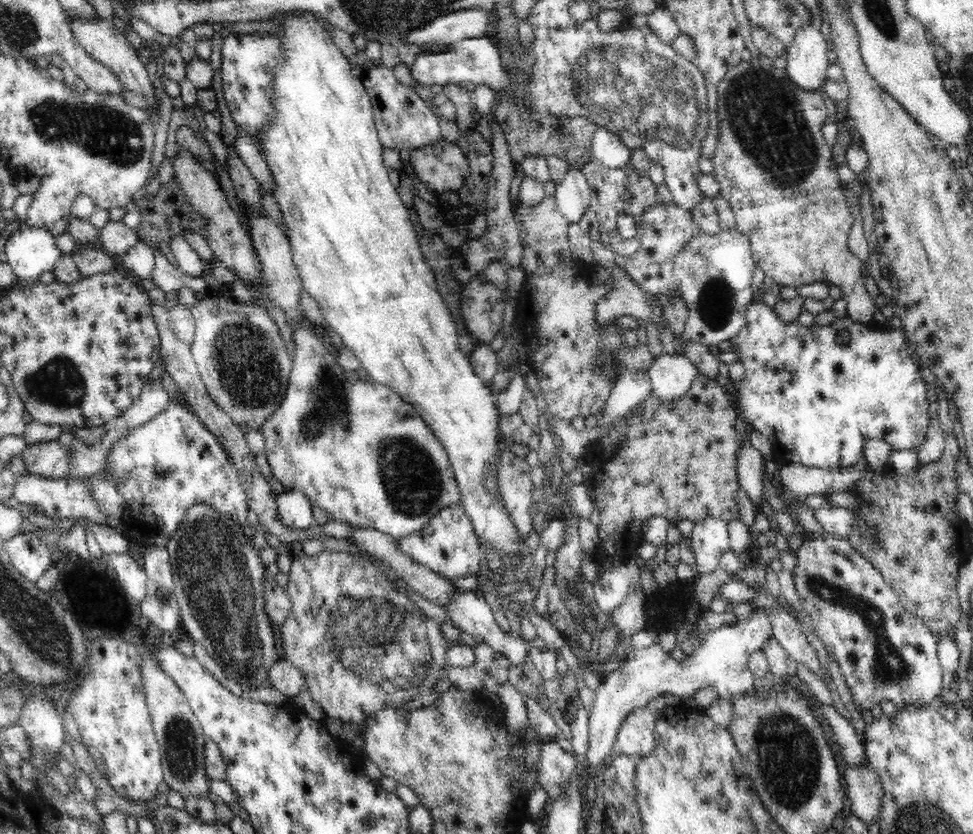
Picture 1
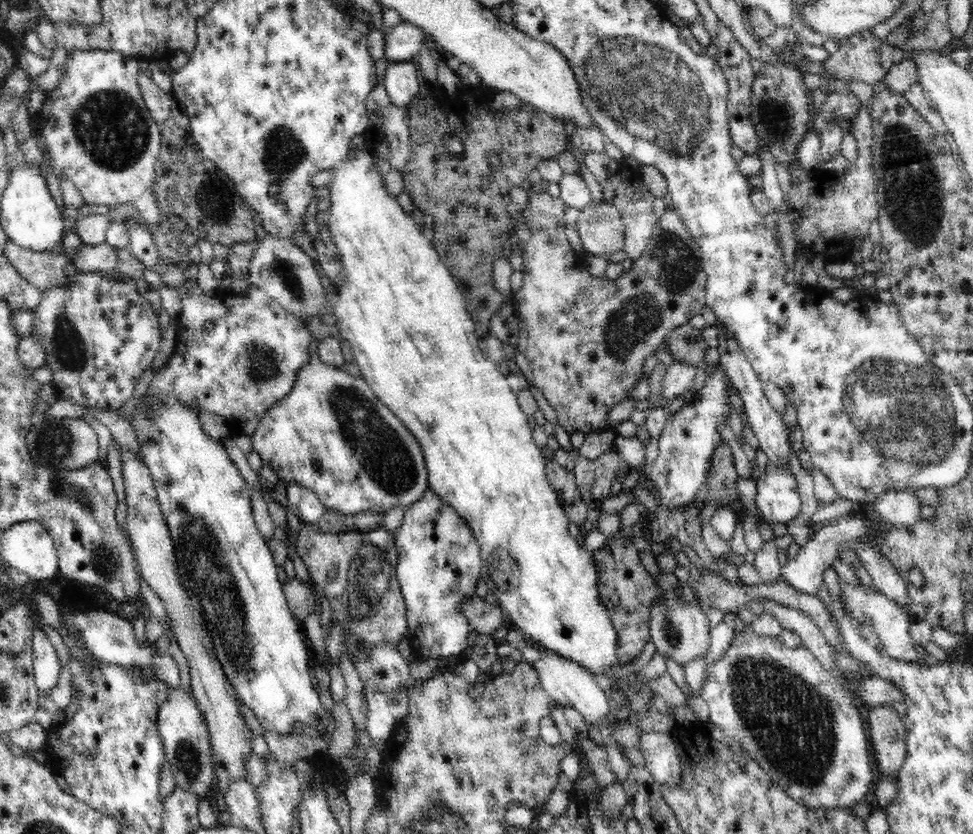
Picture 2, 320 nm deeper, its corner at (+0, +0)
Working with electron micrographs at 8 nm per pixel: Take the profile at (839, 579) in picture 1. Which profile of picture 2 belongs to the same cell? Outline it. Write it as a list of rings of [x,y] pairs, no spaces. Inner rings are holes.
[[[844,584],[844,612],[852,614],[854,620],[862,620],[864,616],[868,616],[874,624],[874,631],[878,633],[878,641],[884,644],[884,648],[888,650],[888,654],[897,661],[914,662],[918,660],[918,653],[915,651],[913,640],[908,634],[909,624],[915,622],[916,617],[906,606],[900,606],[898,602],[892,602],[890,598],[886,598],[880,591],[874,593],[867,585],[864,588],[850,588],[848,584]]]

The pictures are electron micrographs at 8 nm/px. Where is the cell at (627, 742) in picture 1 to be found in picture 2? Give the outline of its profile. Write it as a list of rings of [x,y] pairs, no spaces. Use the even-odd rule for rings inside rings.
[[[640,732],[640,762],[661,784],[672,786],[680,782],[680,759],[671,735],[660,732]]]

